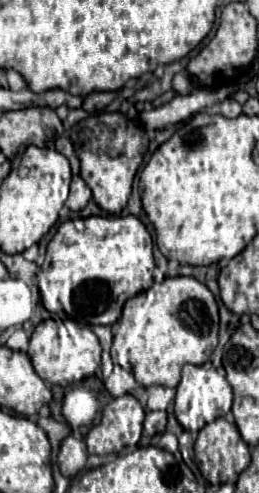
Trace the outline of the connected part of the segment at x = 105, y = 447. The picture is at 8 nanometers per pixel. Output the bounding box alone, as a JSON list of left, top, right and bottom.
[86,395,144,455]

